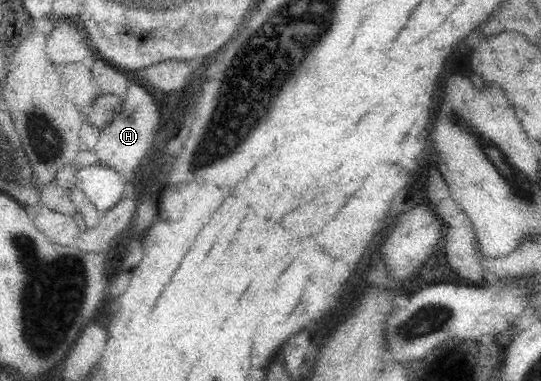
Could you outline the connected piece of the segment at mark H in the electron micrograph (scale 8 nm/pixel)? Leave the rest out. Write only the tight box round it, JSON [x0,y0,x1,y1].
[95,78,159,173]

